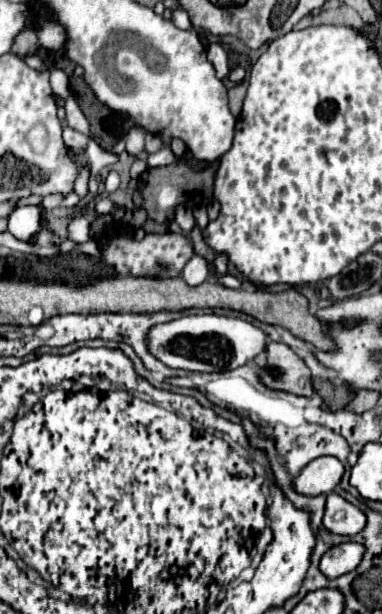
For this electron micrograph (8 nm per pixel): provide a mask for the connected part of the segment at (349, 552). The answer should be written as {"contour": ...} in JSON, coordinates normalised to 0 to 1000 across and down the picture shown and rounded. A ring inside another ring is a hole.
{"contour":[[[937,883],[885,886],[843,906],[838,928],[853,941],[869,945],[932,928],[932,922],[942,919],[942,909],[953,909],[953,889],[942,889]]]}

